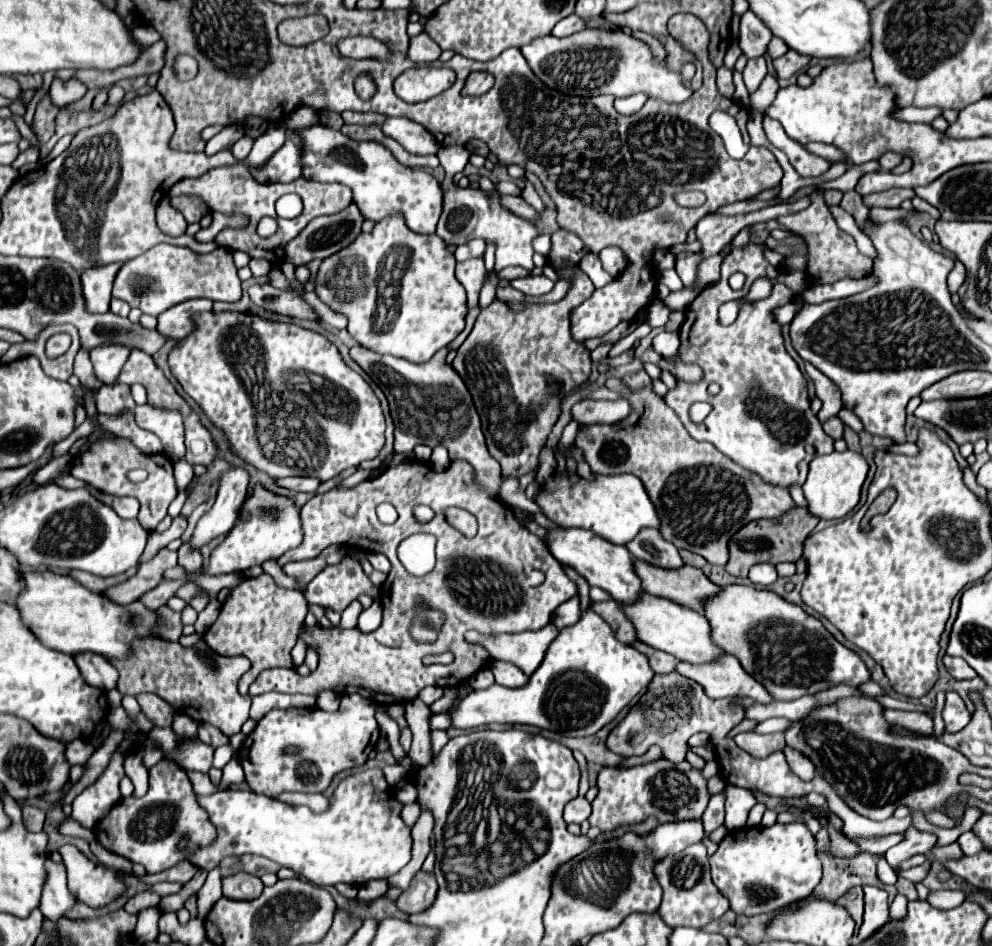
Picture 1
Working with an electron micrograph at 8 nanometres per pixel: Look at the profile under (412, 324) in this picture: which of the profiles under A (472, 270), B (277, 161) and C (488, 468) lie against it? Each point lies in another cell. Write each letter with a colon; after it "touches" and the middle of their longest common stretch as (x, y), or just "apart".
A: touches (462, 286)
B: apart
C: touches (400, 357)

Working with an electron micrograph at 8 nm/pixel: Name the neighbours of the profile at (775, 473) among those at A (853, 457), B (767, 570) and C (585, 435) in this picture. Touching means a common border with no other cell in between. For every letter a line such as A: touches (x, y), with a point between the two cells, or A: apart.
A: touches (811, 461)
B: apart
C: touches (719, 449)

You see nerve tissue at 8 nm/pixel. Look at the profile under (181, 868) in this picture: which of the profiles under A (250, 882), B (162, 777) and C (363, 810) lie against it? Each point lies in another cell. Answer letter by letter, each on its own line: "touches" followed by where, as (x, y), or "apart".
A: apart
B: touches (167, 869)
C: touches (192, 864)

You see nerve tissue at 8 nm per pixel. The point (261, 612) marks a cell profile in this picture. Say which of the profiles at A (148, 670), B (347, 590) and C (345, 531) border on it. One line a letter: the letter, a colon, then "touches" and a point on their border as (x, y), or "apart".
A: touches (231, 656)
B: touches (305, 599)
C: touches (271, 668)

